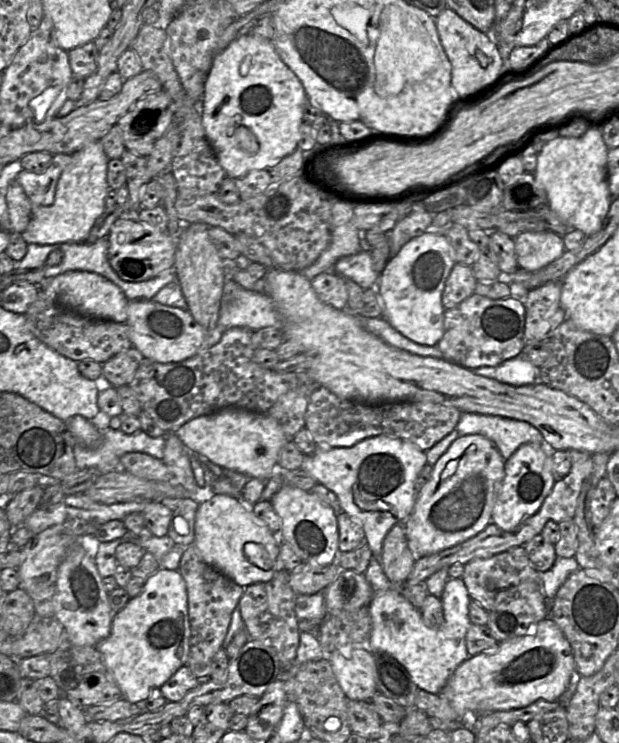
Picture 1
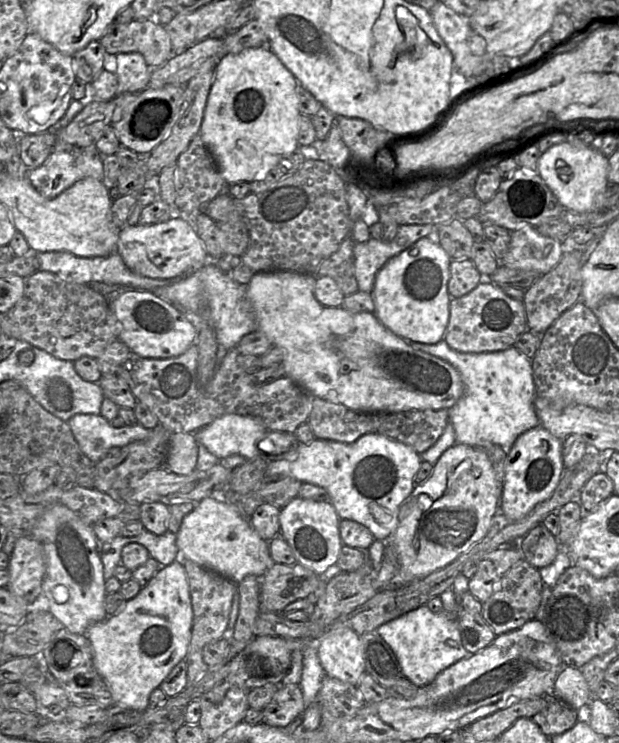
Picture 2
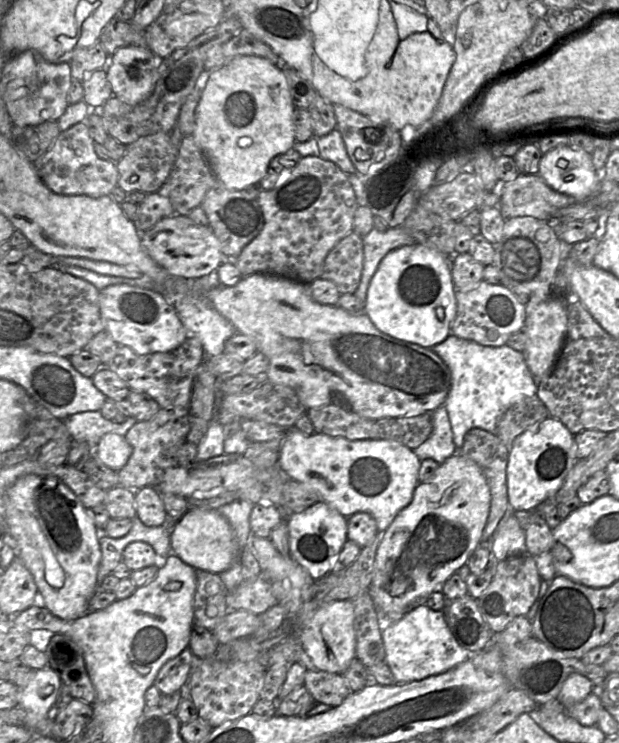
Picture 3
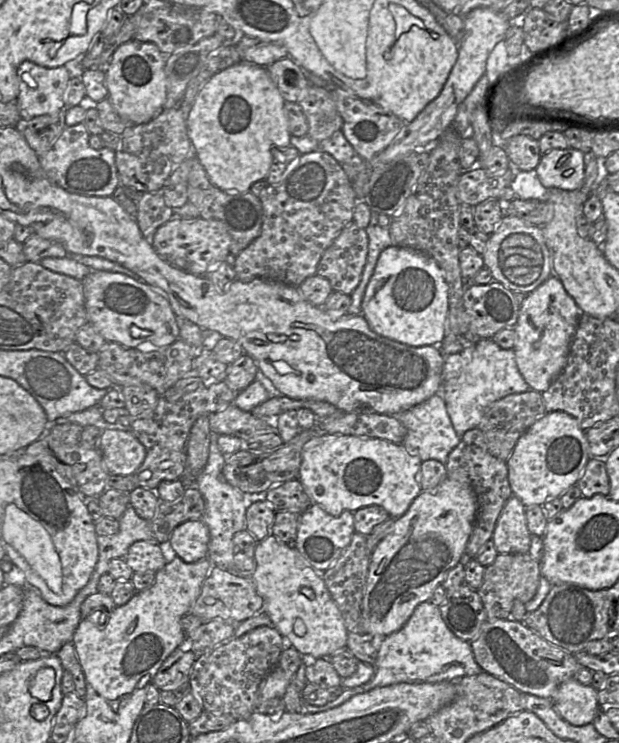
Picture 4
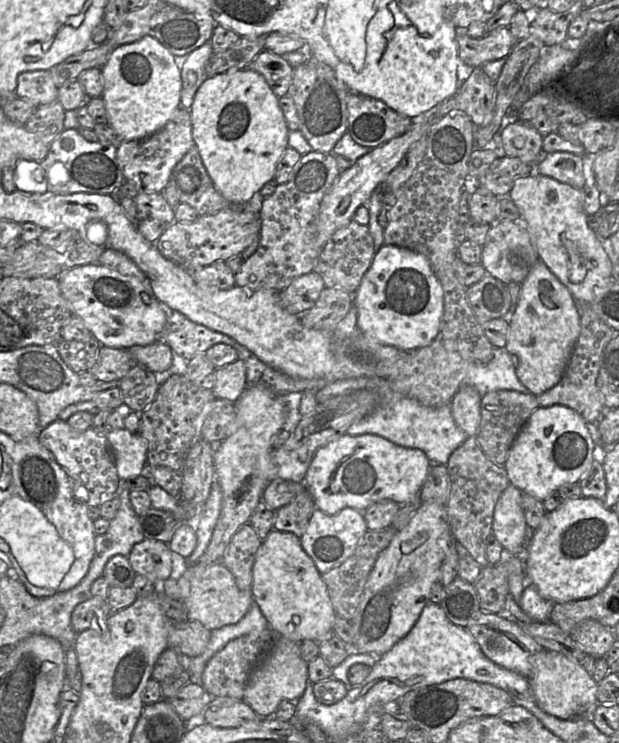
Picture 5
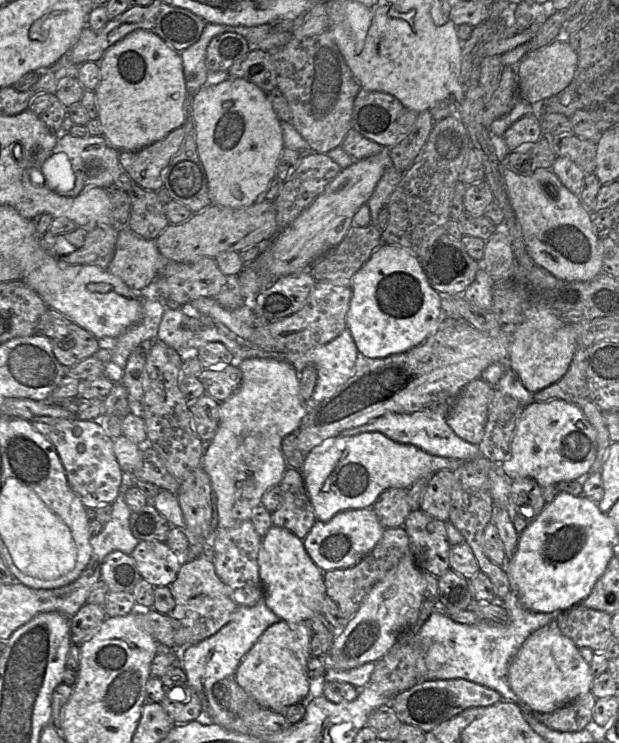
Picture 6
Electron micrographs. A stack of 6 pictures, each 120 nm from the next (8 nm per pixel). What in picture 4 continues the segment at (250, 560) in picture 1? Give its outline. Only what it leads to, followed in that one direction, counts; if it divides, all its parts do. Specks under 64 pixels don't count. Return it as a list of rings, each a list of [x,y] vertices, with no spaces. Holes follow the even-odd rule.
[[[189,520],[174,529],[169,542],[178,557],[194,563],[208,557],[210,532],[202,520]]]

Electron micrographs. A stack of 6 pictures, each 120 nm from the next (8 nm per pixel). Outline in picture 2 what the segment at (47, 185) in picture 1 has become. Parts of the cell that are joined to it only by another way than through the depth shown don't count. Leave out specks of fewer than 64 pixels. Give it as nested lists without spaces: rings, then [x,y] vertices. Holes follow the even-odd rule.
[[[56,141],[52,152],[41,166],[30,169],[24,167],[24,177],[42,196],[52,199],[81,179],[91,177],[103,181],[102,155],[95,145],[81,147]]]

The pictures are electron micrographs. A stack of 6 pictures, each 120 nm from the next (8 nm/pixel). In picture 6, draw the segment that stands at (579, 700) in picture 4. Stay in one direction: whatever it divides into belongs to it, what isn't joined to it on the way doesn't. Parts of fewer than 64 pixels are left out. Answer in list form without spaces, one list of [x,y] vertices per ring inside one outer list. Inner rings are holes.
[[[555,622],[534,631],[519,648],[508,667],[508,683],[522,705],[531,711],[542,713],[552,712],[590,692],[594,679],[590,664],[583,659],[576,644],[560,631]]]

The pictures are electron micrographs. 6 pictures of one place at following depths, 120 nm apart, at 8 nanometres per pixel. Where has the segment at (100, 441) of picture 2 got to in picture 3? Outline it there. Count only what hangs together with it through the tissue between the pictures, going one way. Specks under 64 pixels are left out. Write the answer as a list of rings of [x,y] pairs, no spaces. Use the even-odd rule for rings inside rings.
[[[87,411],[73,414],[63,420],[74,441],[86,442],[94,451],[100,439],[107,433],[125,436],[138,421],[134,417],[117,424],[105,419],[100,411]]]

